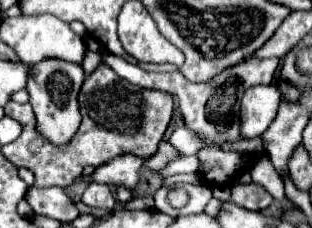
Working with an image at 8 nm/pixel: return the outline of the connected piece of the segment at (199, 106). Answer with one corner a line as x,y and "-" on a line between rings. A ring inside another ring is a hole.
100,52
100,58
102,58
102,64
110,66
120,78
136,84
136,86
142,86
142,88
156,88
156,90
162,90
162,92
168,92
168,94
174,94
176,98
180,98
180,108
182,108
182,114
184,114
184,122
190,130
196,130
202,138
208,138
212,142
222,142
222,140
238,140
240,138
240,96
250,88
250,86
256,86
256,84
270,84
276,76
276,70
278,70
278,64
280,64
280,58
266,58
266,60
258,60
258,58
246,58
242,60
240,64
236,66
230,66
226,68
224,72
216,74
212,80
208,82
202,82
202,84
194,84
194,82
188,82
180,72
170,72
170,74
152,74
152,72
146,72
142,70
140,66
136,64
130,64
126,62
124,58
112,54
112,52

